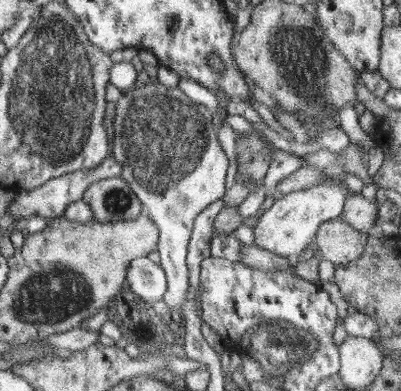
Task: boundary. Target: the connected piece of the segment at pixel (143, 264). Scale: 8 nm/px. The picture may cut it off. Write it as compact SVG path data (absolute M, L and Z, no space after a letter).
M139 257L132 262L128 282L132 290L150 304L165 300L169 290L165 267L148 257Z

